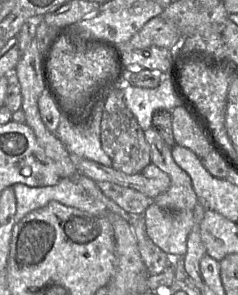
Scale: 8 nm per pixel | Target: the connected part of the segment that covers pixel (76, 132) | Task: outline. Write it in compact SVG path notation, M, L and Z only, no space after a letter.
M99 103L93 112L87 127L78 127L61 116L59 126L54 133L65 145L71 156L85 158L107 167L111 167L112 160L103 151L100 142L100 122L103 103Z

